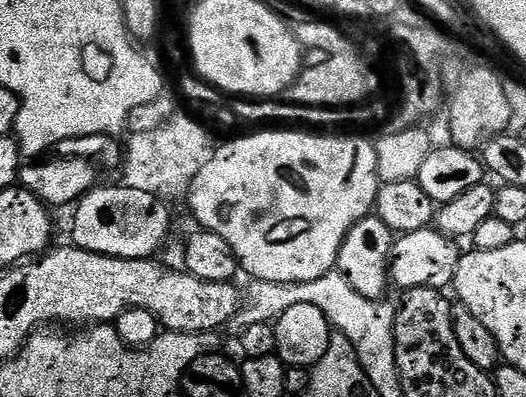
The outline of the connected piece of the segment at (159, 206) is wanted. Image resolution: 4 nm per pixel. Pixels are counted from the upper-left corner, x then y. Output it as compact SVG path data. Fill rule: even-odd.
M123 184L96 188L84 195L74 216L73 242L77 249L110 258L151 259L170 228L172 214L158 197Z

